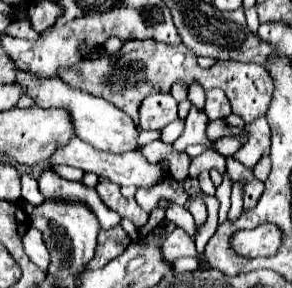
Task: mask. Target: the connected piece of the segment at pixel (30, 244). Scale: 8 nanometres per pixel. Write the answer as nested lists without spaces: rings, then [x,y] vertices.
[[[28,229],[26,235],[22,237],[22,245],[24,245],[24,251],[26,251],[26,255],[30,257],[30,261],[32,261],[34,265],[38,265],[42,271],[48,271],[50,259],[48,259],[48,251],[46,251],[46,245],[44,245],[44,241],[42,241],[40,231]]]

